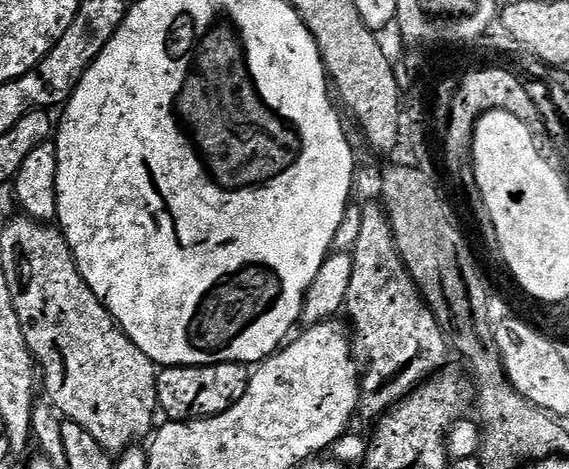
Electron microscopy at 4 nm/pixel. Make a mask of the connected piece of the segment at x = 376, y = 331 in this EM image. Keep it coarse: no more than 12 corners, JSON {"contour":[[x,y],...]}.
{"contour":[[365,204],[347,320],[359,408],[379,419],[441,370],[450,341]]}

